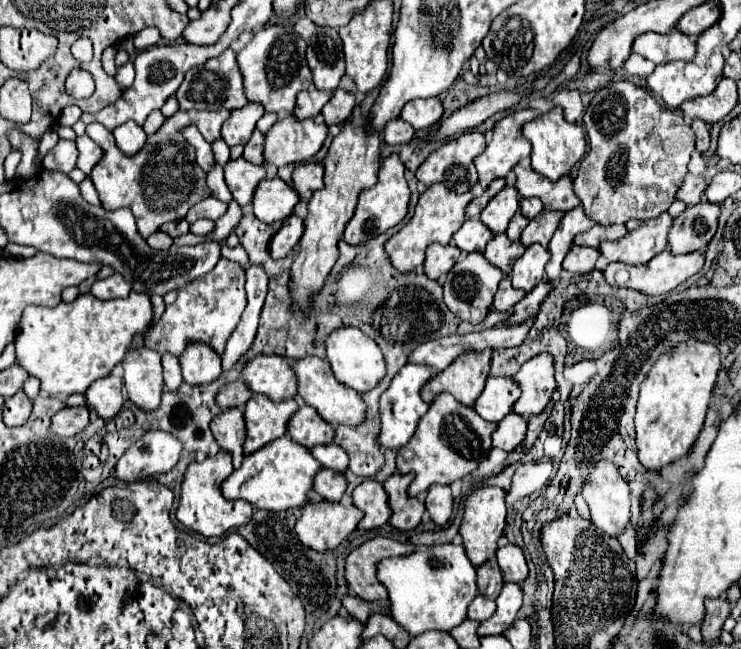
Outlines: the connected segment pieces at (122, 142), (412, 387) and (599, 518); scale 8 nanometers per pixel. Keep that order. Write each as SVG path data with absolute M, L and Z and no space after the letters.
M125 122L125 124L121 124L119 128L113 130L113 136L115 136L117 148L119 148L123 154L127 154L127 156L139 152L139 150L143 148L145 140L147 140L143 128L137 126L135 122Z
M407 362L397 376L393 378L391 386L383 392L381 396L381 434L379 434L379 442L385 448L401 448L405 446L411 436L417 430L419 420L423 418L423 414L427 412L427 404L421 398L421 388L435 376L433 368L427 368L427 364L411 364Z
M597 462L583 486L583 498L591 508L591 522L607 536L617 538L629 524L629 486L611 462Z

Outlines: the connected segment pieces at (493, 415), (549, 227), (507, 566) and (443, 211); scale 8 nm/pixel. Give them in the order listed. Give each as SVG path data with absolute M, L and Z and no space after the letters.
M487 378L485 390L475 402L475 412L489 420L489 422L499 422L503 416L507 416L513 410L515 400L519 398L519 386L511 378Z
M543 210L539 216L535 216L527 228L521 234L521 244L531 246L531 244L543 244L543 248L549 246L551 236L559 228L559 220L565 216L565 212L555 212L555 210Z
M507 544L507 546L499 548L497 550L497 562L499 562L499 568L501 568L505 582L517 582L519 584L529 576L525 554L515 544Z
M433 184L431 188L427 188L415 206L413 218L397 234L393 234L385 244L385 252L391 260L391 264L399 272L413 272L417 266L421 266L425 262L425 250L429 244L433 244L433 242L449 244L453 234L465 222L465 208L471 202L471 198L473 198L471 192L457 194L453 190L447 190L445 184Z

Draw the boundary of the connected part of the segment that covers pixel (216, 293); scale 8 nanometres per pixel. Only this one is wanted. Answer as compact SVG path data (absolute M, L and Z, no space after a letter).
M221 258L219 264L199 280L193 280L191 284L185 284L177 290L177 300L169 304L153 326L161 330L161 338L155 338L159 334L153 334L155 330L149 330L145 338L145 346L151 346L159 354L173 354L179 356L185 352L187 344L201 342L211 346L215 352L223 354L223 348L235 330L235 324L239 324L239 316L243 314L243 308L247 304L245 300L245 272L237 262L231 262L227 258Z

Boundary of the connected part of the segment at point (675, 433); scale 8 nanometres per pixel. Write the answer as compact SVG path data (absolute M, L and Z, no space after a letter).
M689 340L679 344L669 354L661 356L641 384L635 430L639 462L647 470L661 470L663 466L683 458L697 440L707 414L709 398L715 388L719 372L719 350L715 344Z

